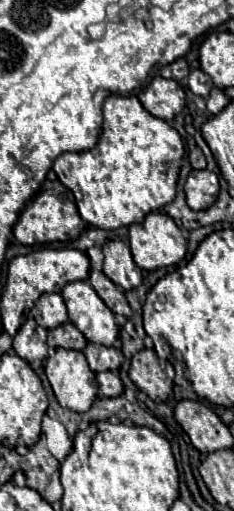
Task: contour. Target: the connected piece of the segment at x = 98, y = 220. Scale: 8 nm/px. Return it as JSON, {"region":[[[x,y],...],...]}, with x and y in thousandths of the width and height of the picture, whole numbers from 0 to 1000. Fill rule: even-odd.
{"region":[[[573,184],[462,188],[436,219],[444,243],[419,282],[368,297],[256,301],[231,313],[231,337],[308,372],[359,434],[496,450],[615,434],[624,419],[744,391],[786,286],[769,262],[709,235],[650,227]]]}

